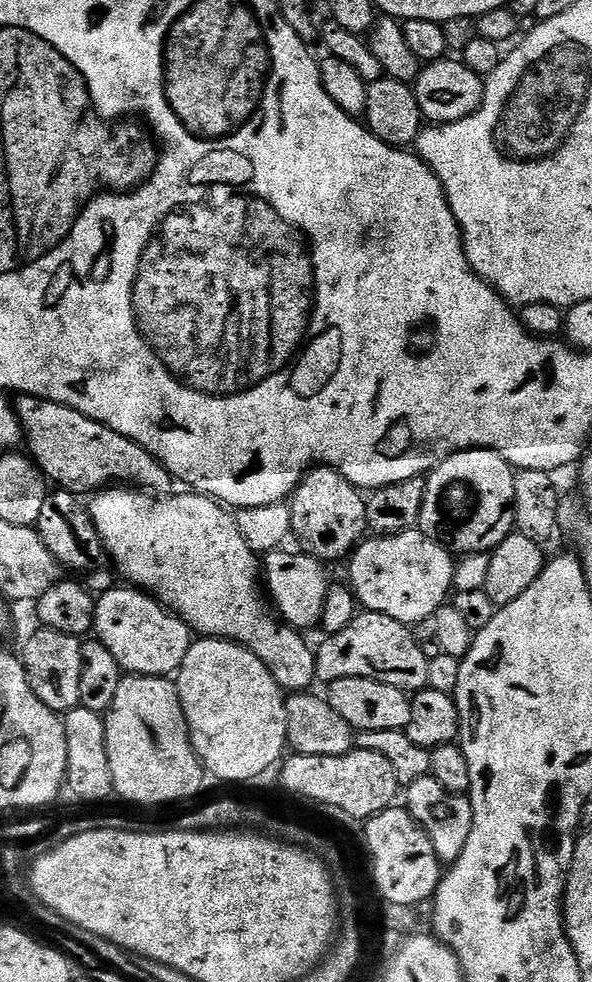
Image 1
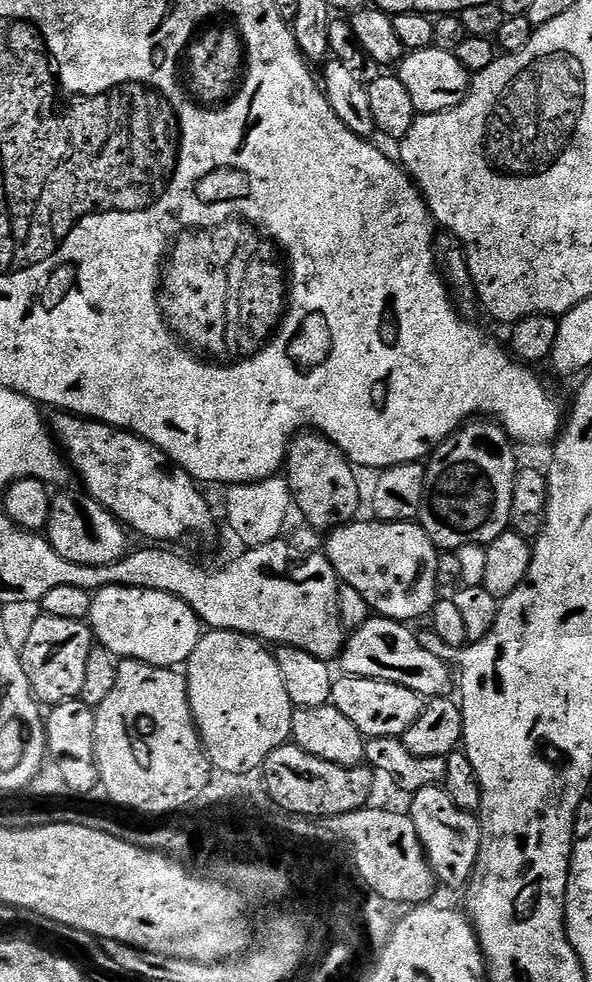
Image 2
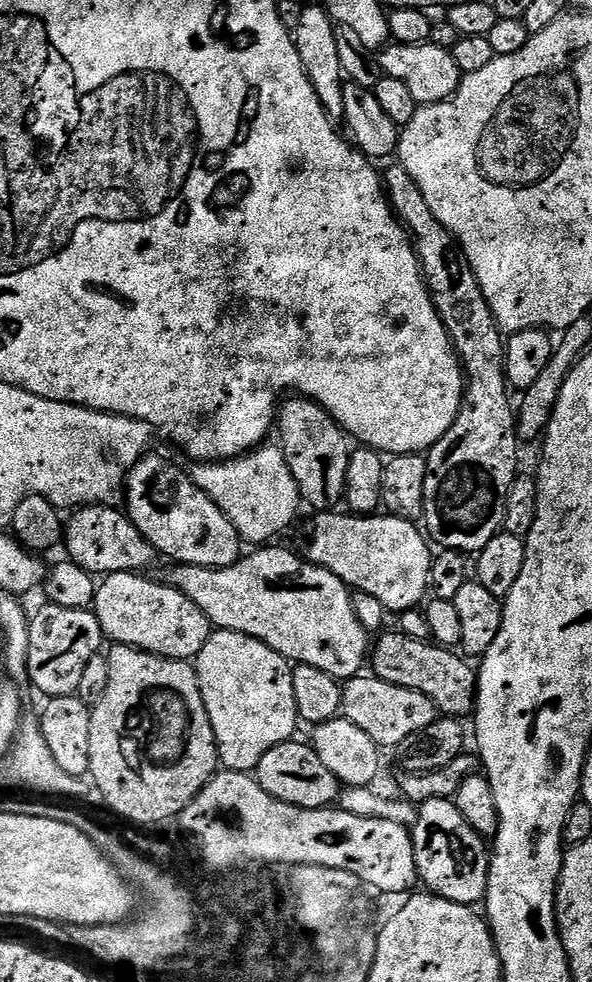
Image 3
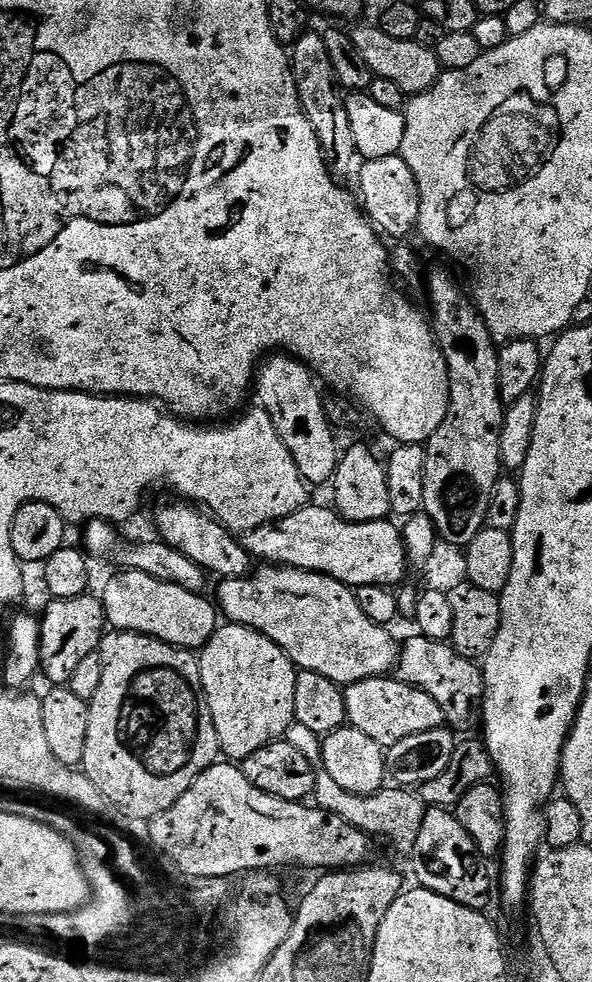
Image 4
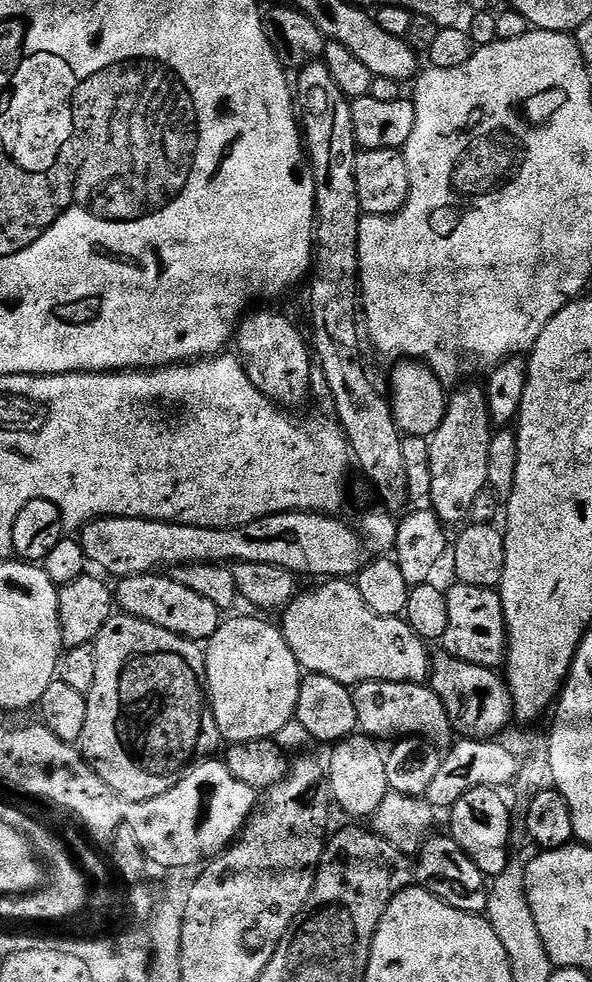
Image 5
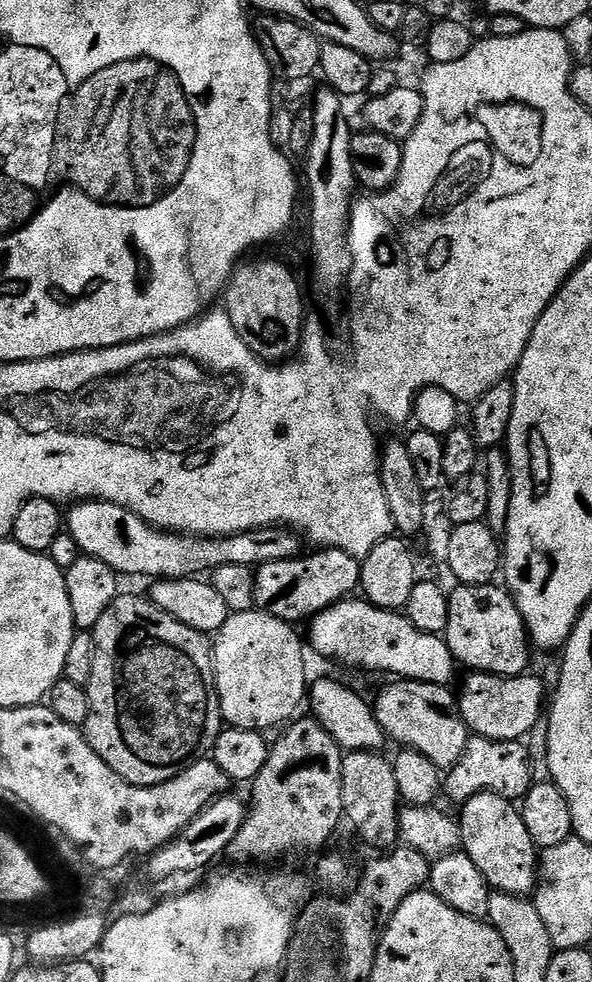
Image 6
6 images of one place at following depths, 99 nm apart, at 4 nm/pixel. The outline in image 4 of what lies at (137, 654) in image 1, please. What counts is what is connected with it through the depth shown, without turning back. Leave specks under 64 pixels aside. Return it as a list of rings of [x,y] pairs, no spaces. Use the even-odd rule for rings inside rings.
[[[120,570],[117,573],[117,576],[105,586],[104,592],[102,591],[104,618],[113,629],[146,634],[167,644],[173,644],[176,648],[189,650],[203,649],[210,637],[215,634],[218,627],[218,621],[216,621],[216,616],[218,620],[218,608],[209,597],[209,601],[207,600],[207,595],[182,590],[182,586],[162,582],[158,578],[150,578],[150,574],[145,572]]]

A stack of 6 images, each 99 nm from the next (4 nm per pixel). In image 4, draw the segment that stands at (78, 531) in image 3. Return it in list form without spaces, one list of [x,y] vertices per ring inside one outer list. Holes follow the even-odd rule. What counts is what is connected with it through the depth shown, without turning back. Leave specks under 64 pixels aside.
[[[108,519],[89,520],[83,525],[84,544],[89,557],[97,556],[100,560],[113,560],[114,563],[120,564],[121,569],[131,570],[134,572],[145,572],[150,574],[150,578],[158,578],[162,582],[170,582],[182,586],[182,590],[203,593],[204,587],[210,581],[209,573],[200,568],[198,562],[186,558],[182,550],[174,550],[168,544],[159,538],[148,540],[145,544],[127,544],[122,537],[116,533],[117,525]]]

